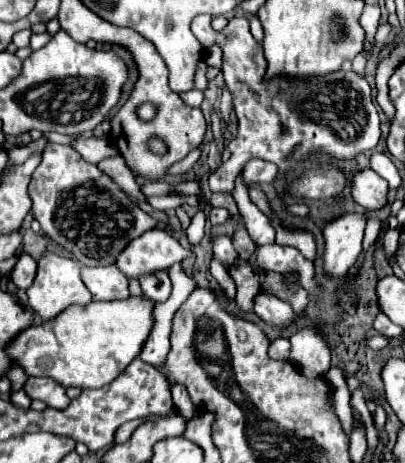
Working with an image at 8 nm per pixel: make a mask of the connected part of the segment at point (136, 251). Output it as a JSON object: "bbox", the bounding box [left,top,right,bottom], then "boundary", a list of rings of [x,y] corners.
{"bbox":[117,229,189,277],"boundary":[[[149,229],[145,235],[129,241],[129,245],[117,257],[117,267],[127,277],[139,277],[143,273],[167,269],[177,261],[183,261],[189,255],[171,233],[165,229]]]}

